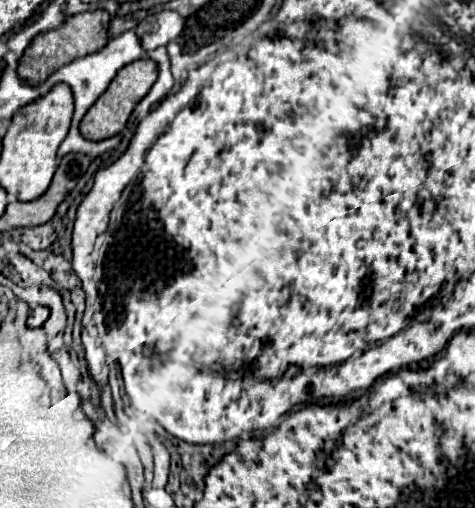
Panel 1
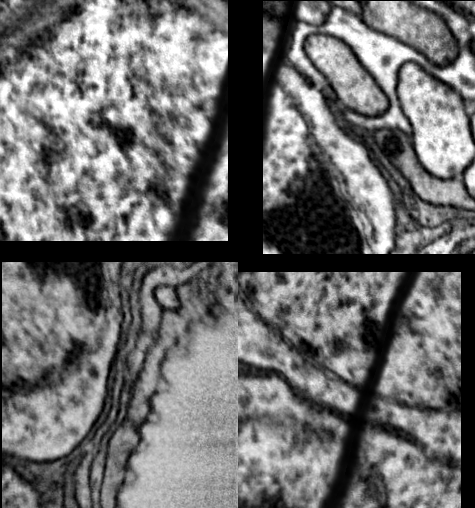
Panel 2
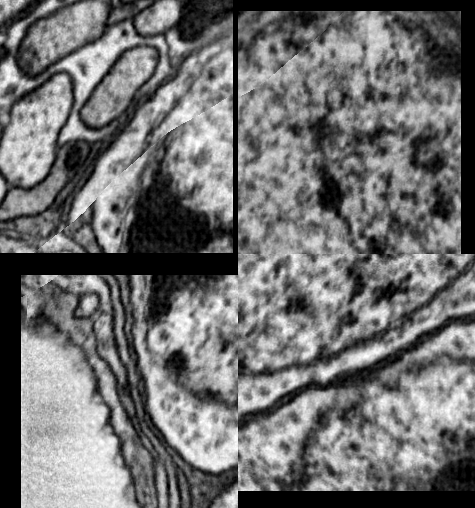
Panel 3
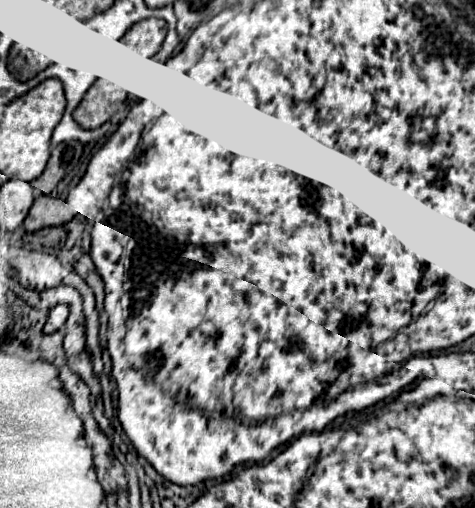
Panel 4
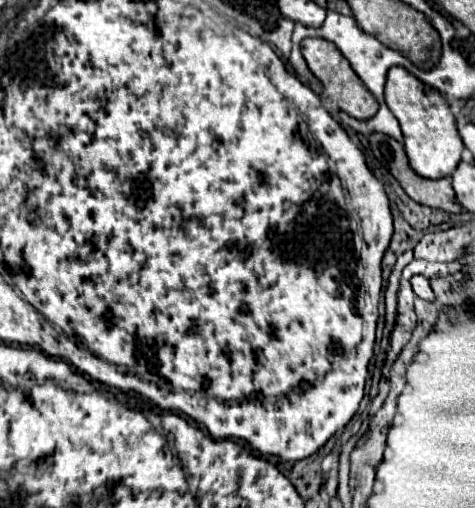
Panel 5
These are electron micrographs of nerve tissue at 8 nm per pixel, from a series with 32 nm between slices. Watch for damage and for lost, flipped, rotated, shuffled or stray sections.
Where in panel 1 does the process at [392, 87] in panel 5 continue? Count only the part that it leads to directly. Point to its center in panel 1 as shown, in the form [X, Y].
[29, 162]

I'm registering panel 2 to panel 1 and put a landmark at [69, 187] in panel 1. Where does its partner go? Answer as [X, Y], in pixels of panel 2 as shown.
[396, 163]

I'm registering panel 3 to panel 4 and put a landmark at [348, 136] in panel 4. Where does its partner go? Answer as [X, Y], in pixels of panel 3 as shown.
[352, 160]

